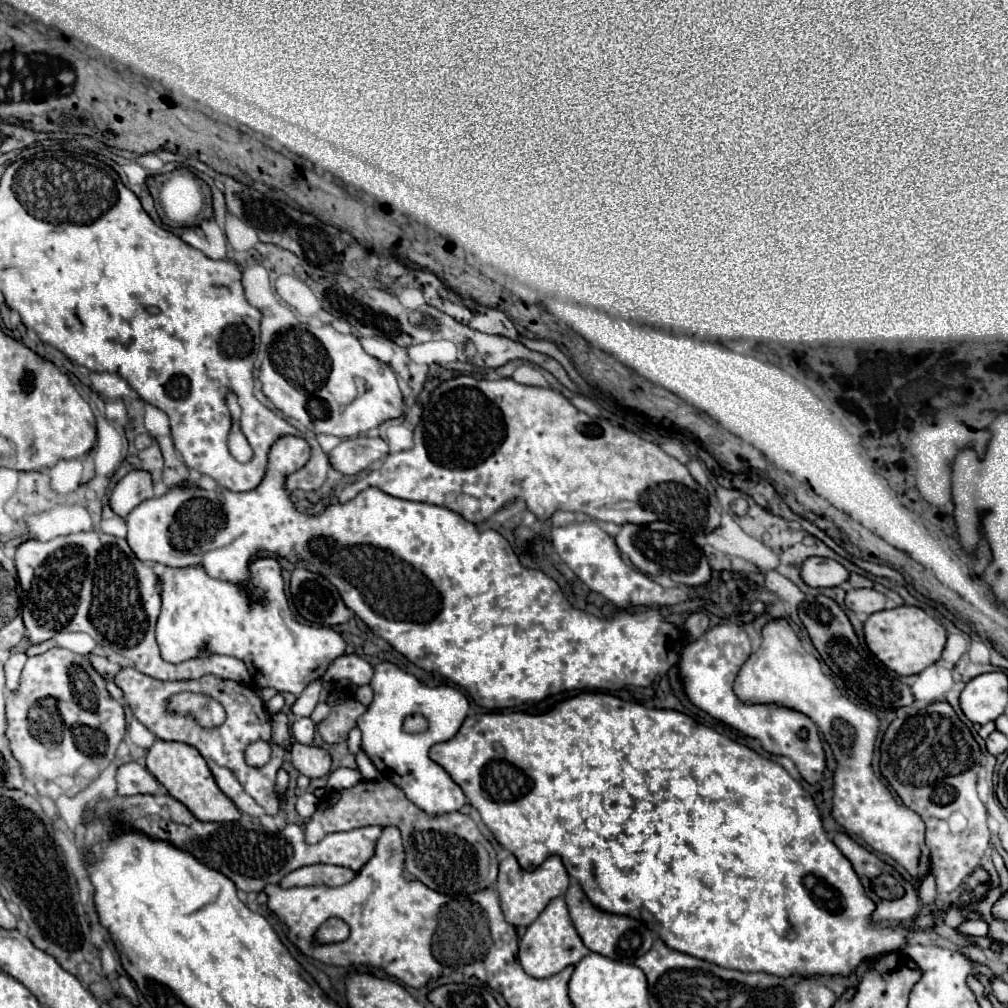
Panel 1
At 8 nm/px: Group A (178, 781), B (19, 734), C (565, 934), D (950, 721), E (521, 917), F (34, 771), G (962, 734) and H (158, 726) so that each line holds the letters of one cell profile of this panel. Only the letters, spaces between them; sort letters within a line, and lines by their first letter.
A
B F
C
D G
E
H

